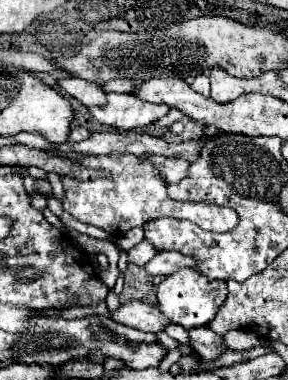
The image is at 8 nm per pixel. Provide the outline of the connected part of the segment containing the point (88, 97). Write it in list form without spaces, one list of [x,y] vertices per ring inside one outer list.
[[[62,78],[58,80],[58,86],[62,90],[66,90],[72,98],[76,98],[78,102],[82,102],[84,106],[102,106],[102,102],[106,102],[104,98],[104,92],[98,84],[92,84],[92,82],[86,82],[82,78]]]

